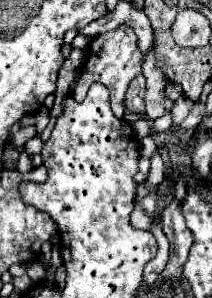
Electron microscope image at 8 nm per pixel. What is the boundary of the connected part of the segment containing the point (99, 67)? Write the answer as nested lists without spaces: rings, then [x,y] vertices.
[[[120,25],[116,27],[114,31],[108,31],[108,33],[102,33],[102,35],[96,35],[88,47],[88,61],[80,73],[80,77],[76,79],[74,83],[74,89],[72,89],[72,97],[76,101],[82,101],[84,99],[84,91],[88,91],[88,87],[92,83],[102,83],[110,89],[110,103],[112,103],[112,111],[116,117],[122,117],[124,115],[124,95],[126,95],[126,89],[128,89],[128,83],[140,73],[140,65],[142,65],[142,51],[138,47],[138,37],[136,33],[132,31],[130,25]]]

